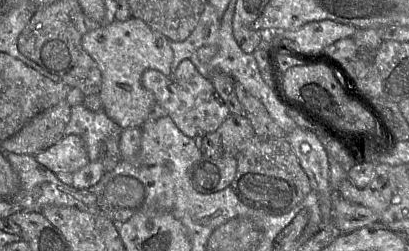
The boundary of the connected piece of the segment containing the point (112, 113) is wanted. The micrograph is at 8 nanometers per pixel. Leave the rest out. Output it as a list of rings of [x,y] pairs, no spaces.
[[[131,17],[126,21],[115,20],[108,26],[87,31],[81,44],[101,71],[99,97],[105,114],[122,130],[141,128],[148,120],[152,107],[157,104],[153,93],[143,87],[141,77],[148,69],[160,71],[165,76],[171,74],[174,54],[170,40],[141,19]]]

